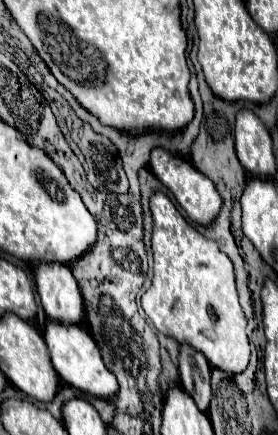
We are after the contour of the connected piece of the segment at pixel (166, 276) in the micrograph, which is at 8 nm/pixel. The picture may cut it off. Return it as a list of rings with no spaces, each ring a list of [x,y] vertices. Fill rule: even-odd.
[[[155,192],[149,200],[149,208],[151,208],[151,216],[153,216],[153,238],[151,238],[151,248],[153,248],[153,284],[147,290],[147,294],[143,294],[141,298],[141,306],[145,310],[145,314],[151,318],[153,326],[167,336],[173,336],[177,342],[187,342],[193,348],[201,350],[205,354],[205,358],[211,362],[211,366],[221,368],[225,372],[243,372],[249,364],[249,338],[247,338],[247,322],[243,316],[243,310],[239,306],[237,300],[237,290],[235,290],[235,274],[233,274],[233,264],[231,260],[217,248],[217,244],[209,238],[205,238],[203,234],[199,234],[195,228],[191,228],[191,224],[179,214],[179,210],[175,208],[175,204],[163,194],[163,192]],[[175,230],[179,234],[183,234],[183,242],[179,242],[179,246],[175,248]],[[181,300],[181,308],[183,308],[183,300],[185,300],[185,308],[187,308],[187,300],[191,300],[193,304],[199,304],[205,308],[209,308],[209,314],[203,316],[203,324],[201,326],[183,326],[181,318],[177,318],[177,304]]]

